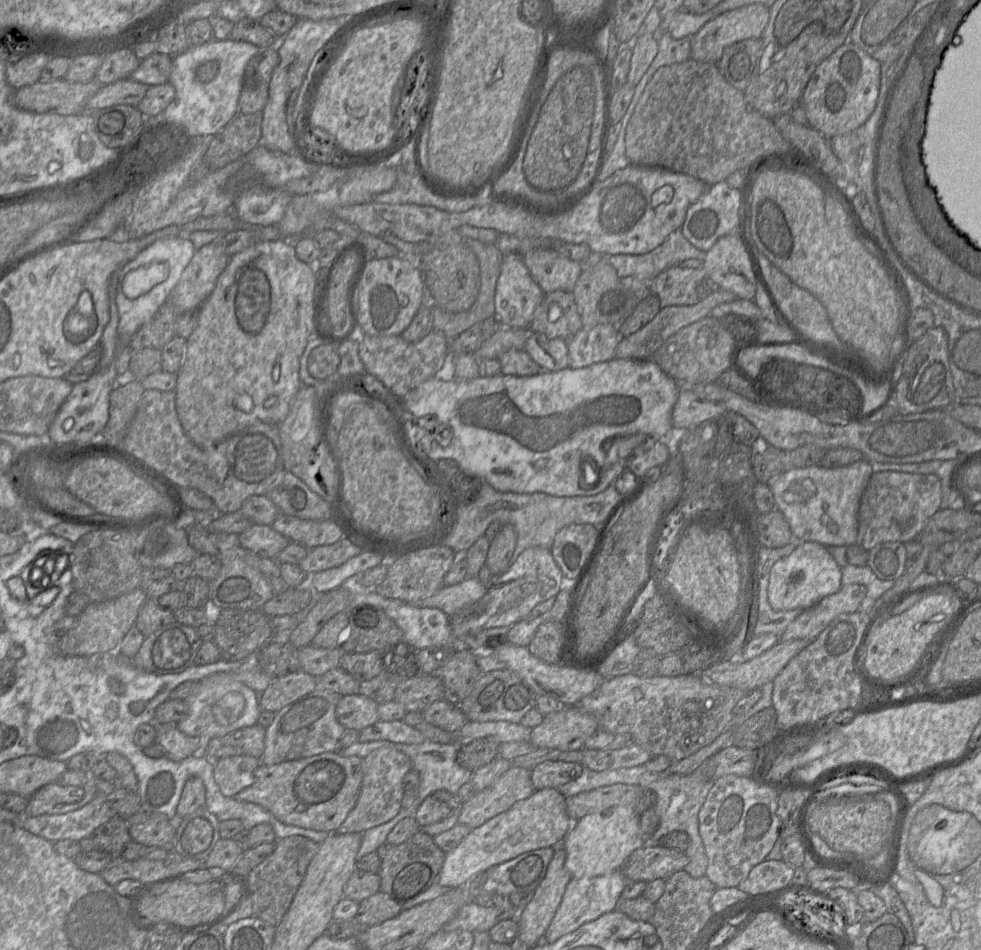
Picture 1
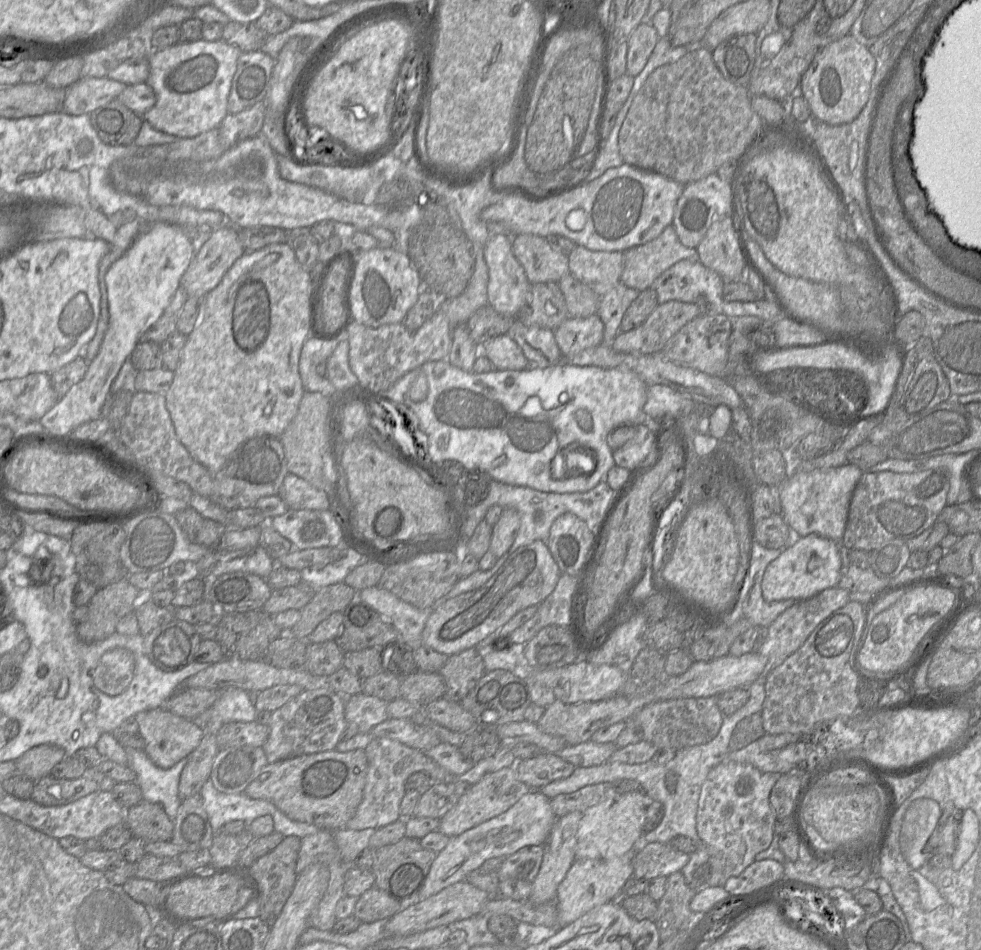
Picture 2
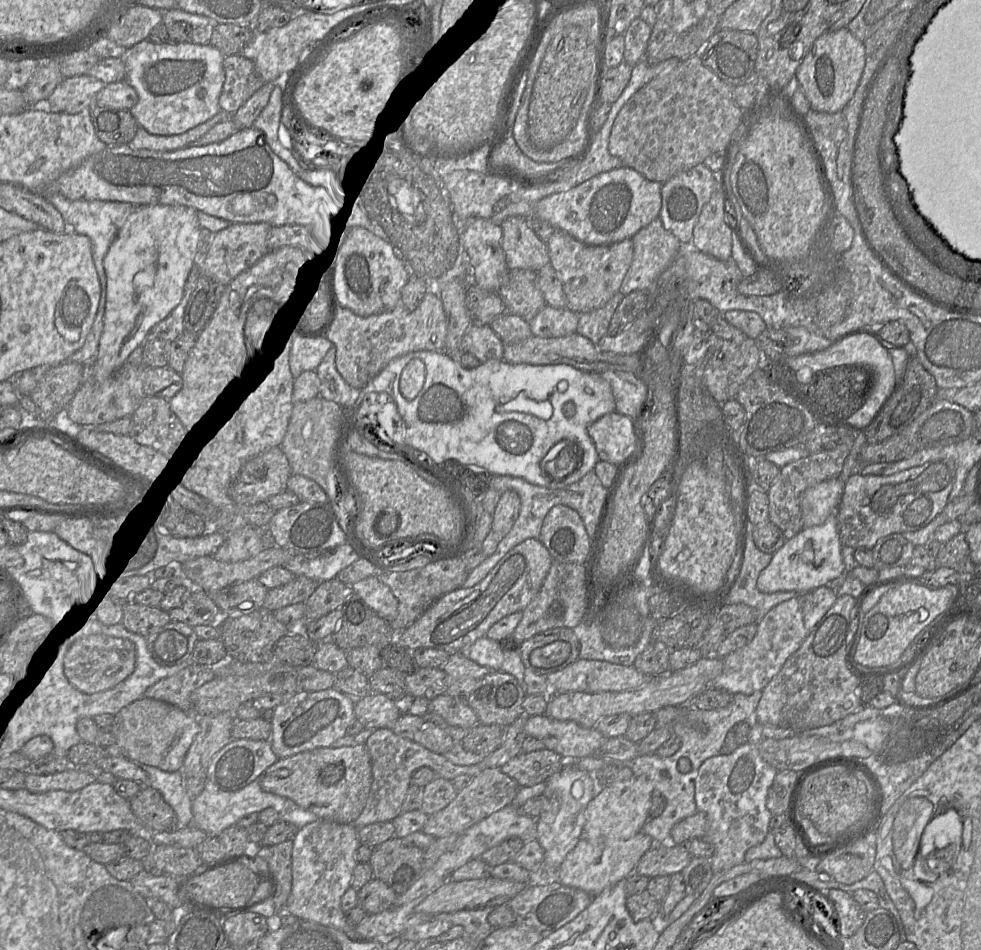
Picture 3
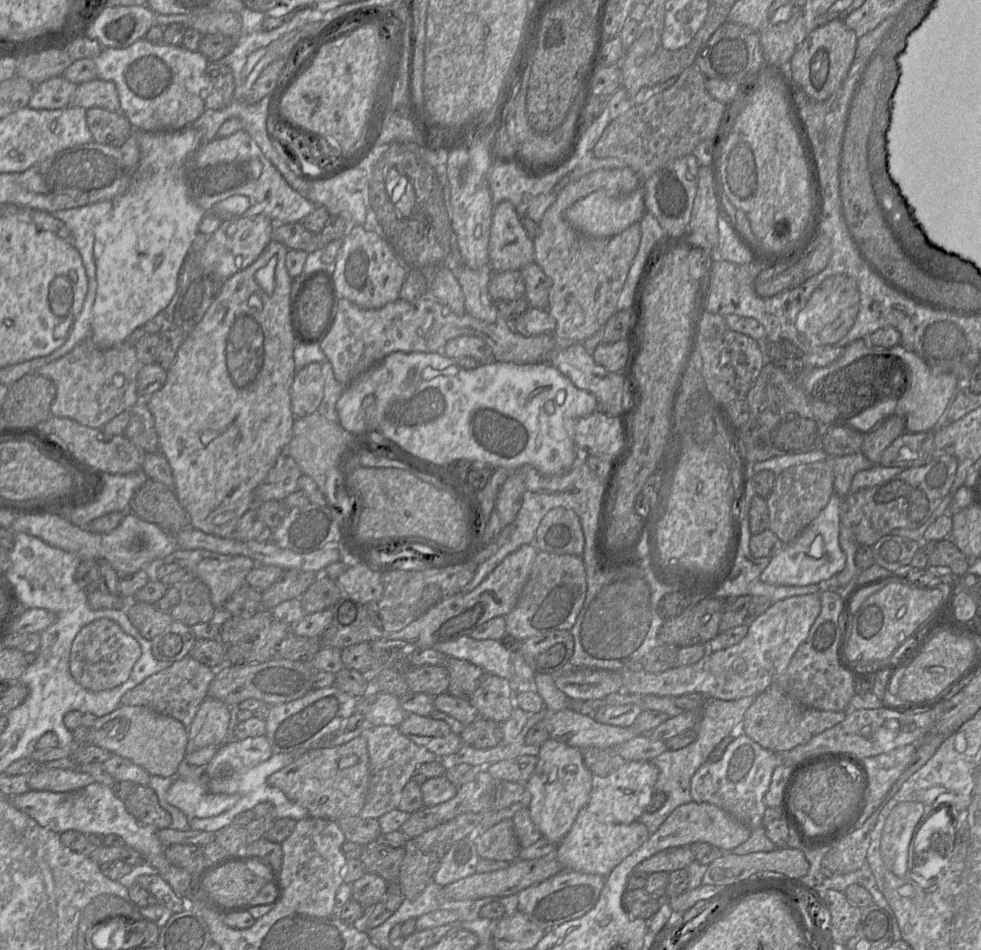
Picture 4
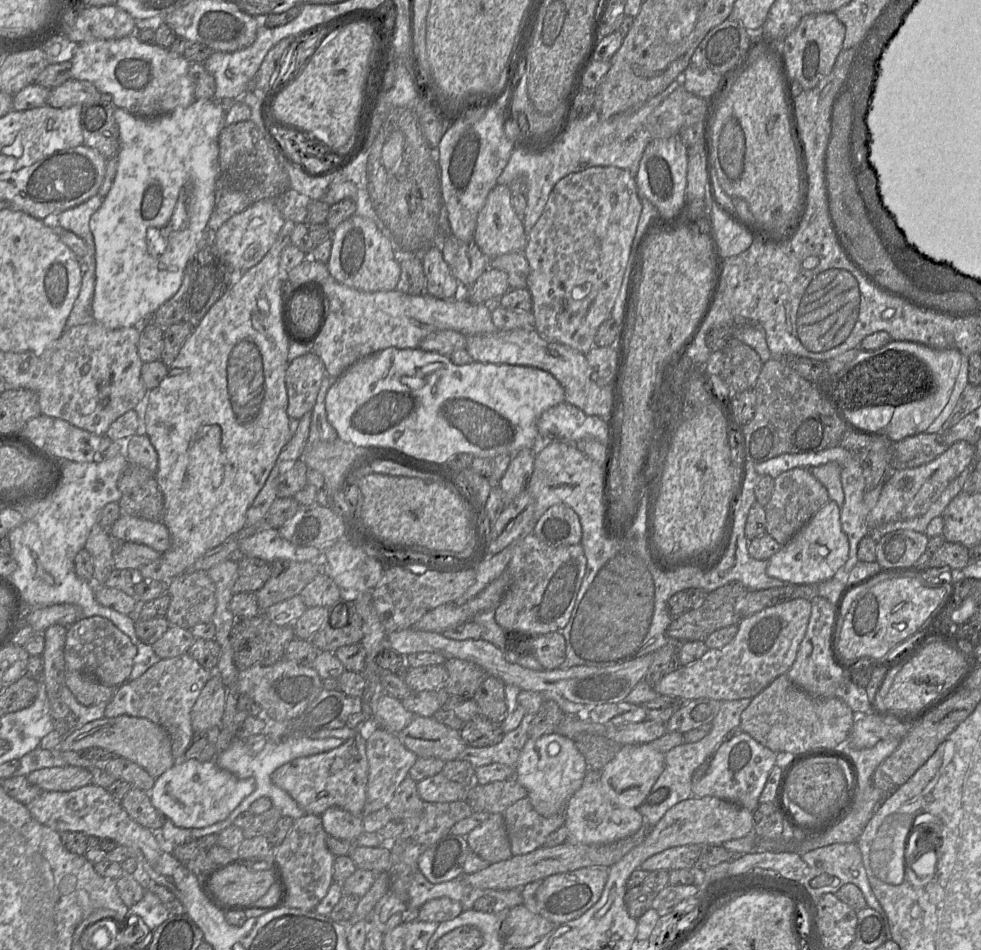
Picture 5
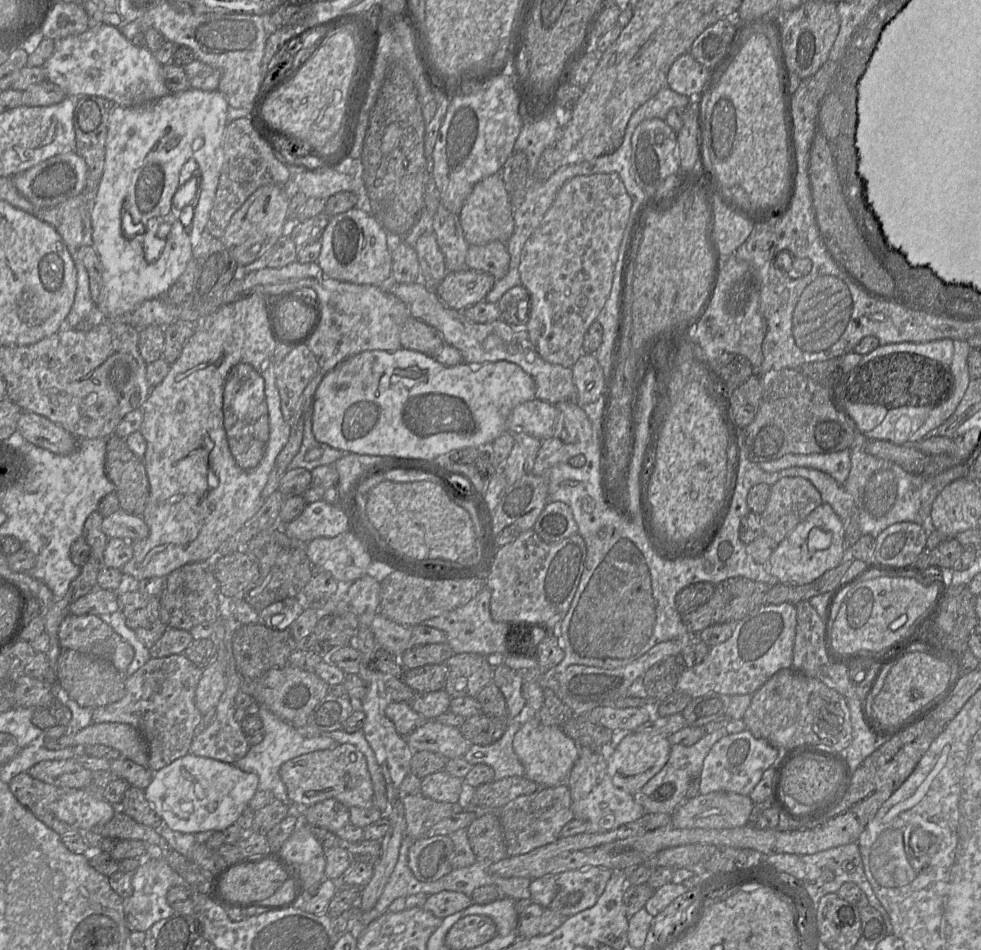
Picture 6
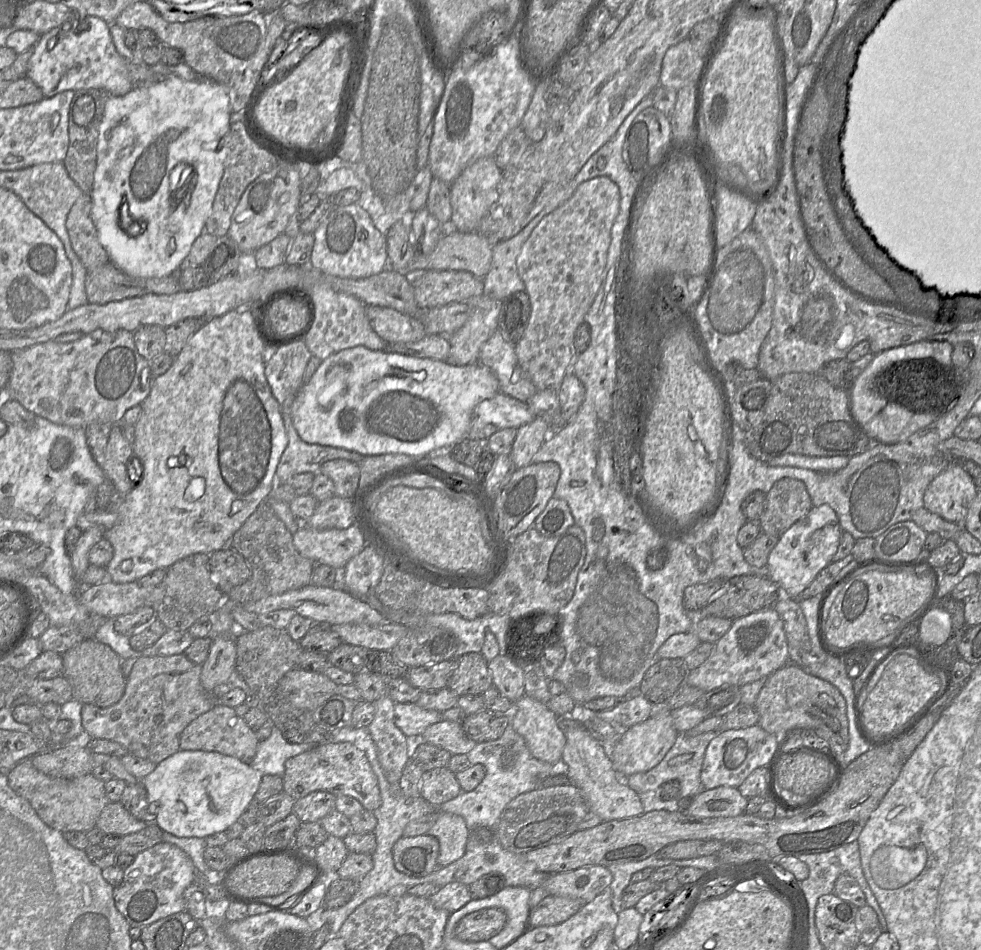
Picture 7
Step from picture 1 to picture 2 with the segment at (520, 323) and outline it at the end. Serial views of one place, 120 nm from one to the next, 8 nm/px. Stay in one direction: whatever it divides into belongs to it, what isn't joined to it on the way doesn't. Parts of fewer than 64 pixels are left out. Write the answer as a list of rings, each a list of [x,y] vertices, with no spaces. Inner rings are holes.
[[[492,236],[484,245],[484,258],[488,267],[488,304],[499,314],[516,317],[521,308],[529,302],[532,284],[513,253],[511,237]]]

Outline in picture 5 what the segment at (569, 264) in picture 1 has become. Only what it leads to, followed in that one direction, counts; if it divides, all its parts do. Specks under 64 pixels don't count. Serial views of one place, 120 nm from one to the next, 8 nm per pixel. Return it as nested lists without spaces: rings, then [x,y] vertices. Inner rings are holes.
[[[497,184],[488,194],[485,204],[478,214],[474,243],[489,260],[511,252],[523,252],[527,241],[523,222],[512,205],[509,187]]]

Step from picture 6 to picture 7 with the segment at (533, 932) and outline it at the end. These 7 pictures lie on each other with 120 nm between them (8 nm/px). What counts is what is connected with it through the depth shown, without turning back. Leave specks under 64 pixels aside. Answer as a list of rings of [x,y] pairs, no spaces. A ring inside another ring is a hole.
[[[548,895],[530,910],[531,929],[562,923],[577,913],[583,904],[580,900]]]

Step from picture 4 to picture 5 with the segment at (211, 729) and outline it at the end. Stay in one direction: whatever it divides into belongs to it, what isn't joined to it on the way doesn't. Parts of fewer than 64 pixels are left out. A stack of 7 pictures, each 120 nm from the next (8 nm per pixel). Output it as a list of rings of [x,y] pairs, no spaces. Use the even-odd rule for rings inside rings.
[[[214,672],[201,690],[191,711],[194,735],[219,727],[226,702],[226,688],[220,677]]]

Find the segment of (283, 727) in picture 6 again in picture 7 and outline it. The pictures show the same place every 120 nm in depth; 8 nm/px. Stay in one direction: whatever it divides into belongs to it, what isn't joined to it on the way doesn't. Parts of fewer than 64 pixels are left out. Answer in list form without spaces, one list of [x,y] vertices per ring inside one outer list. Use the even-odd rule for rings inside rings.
[[[271,726],[271,735],[258,741],[255,756],[249,765],[262,774],[272,774],[282,777],[285,761],[293,756],[310,750],[315,745],[295,744],[287,742],[281,732]]]

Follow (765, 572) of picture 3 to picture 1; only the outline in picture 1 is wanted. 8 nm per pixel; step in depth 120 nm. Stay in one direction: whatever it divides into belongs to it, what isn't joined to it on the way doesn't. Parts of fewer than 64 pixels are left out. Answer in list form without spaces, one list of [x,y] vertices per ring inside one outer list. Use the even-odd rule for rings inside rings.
[[[817,542],[800,543],[788,556],[781,558],[771,568],[768,601],[775,611],[807,609],[823,598],[840,590],[841,567],[837,564],[826,546]]]

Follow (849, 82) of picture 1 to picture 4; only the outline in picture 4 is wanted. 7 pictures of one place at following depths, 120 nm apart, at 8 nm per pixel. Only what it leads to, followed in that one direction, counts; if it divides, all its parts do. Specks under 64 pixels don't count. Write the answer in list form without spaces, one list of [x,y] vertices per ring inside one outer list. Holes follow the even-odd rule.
[[[834,19],[813,30],[796,49],[790,60],[792,81],[798,84],[810,100],[830,98],[846,79],[853,63],[858,38],[843,20]]]

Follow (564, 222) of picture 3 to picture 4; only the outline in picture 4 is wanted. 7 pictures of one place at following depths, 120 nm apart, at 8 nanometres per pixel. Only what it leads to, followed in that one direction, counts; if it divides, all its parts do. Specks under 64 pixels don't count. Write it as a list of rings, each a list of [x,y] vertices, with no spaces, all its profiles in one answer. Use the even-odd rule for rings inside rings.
[[[641,184],[640,187],[626,197],[616,197],[606,191],[595,191],[569,207],[565,216],[567,221],[585,236],[608,238],[639,222],[645,212],[644,190]]]

